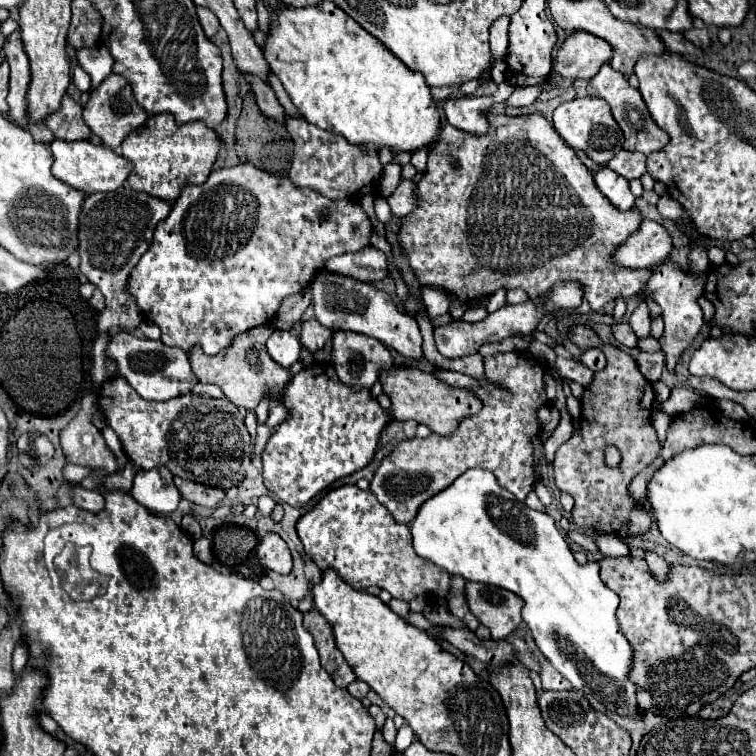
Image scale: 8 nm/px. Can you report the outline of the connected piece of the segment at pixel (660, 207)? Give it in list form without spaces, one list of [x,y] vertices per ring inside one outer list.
[[[661,195],[661,197],[659,197],[659,201],[657,201],[657,211],[659,211],[663,217],[667,217],[667,219],[677,219],[677,217],[683,215],[679,203],[677,203],[675,199],[671,199],[669,195]]]

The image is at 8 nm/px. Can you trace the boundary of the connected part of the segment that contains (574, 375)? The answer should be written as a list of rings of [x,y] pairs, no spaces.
[[[557,357],[555,367],[557,367],[557,371],[561,373],[563,379],[575,381],[575,383],[579,383],[583,387],[587,387],[593,381],[593,375],[595,375],[583,363],[577,363],[577,361],[571,361],[571,359],[565,359],[565,357]]]

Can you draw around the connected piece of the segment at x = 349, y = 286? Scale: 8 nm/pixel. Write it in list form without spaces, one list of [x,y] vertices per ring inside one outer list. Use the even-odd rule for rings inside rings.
[[[321,275],[315,283],[311,283],[311,293],[313,293],[315,317],[319,319],[321,325],[329,329],[343,329],[343,331],[375,337],[407,359],[413,361],[423,359],[423,349],[421,349],[423,339],[415,317],[409,313],[399,313],[389,293],[375,289],[369,283],[349,279],[343,275]]]

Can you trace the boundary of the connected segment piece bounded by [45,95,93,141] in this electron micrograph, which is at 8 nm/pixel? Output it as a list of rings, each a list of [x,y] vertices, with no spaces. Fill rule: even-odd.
[[[69,95],[63,97],[61,109],[45,119],[45,125],[53,131],[55,137],[61,137],[65,141],[89,139],[93,135],[89,133],[89,127],[85,127],[85,121],[81,117],[81,105],[75,103]]]

